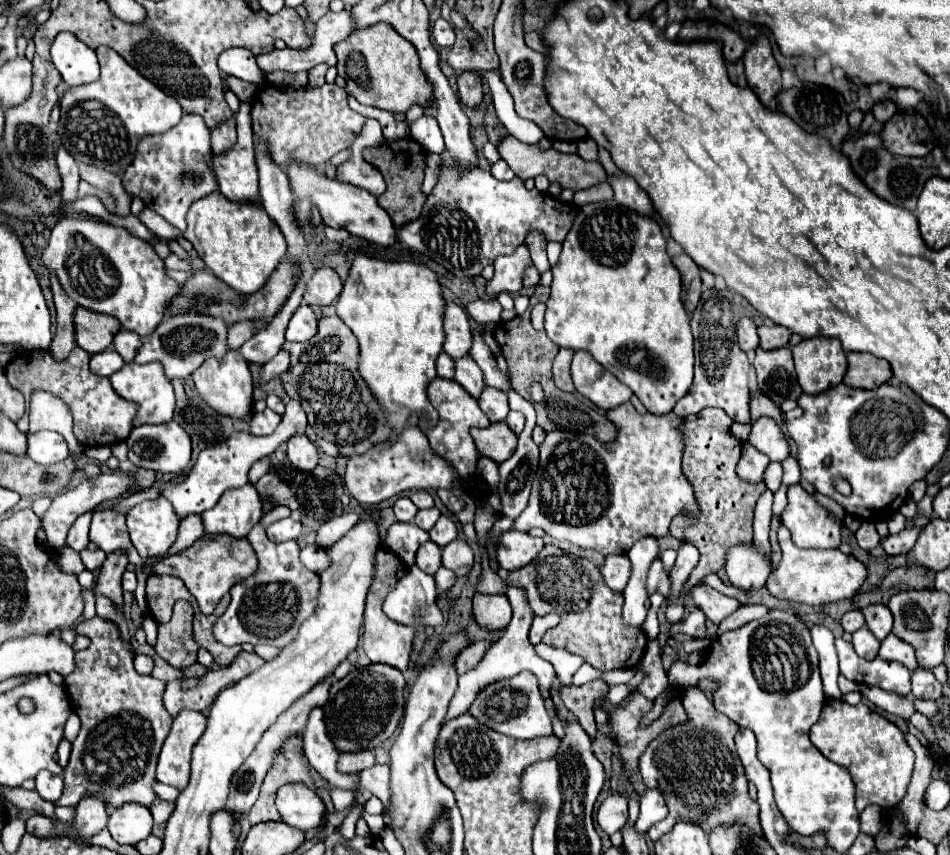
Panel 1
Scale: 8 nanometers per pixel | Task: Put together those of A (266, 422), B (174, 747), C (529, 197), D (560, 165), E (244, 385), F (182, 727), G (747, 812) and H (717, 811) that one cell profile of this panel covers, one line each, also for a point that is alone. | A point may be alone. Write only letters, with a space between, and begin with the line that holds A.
A
B F
C
D
E
G H

